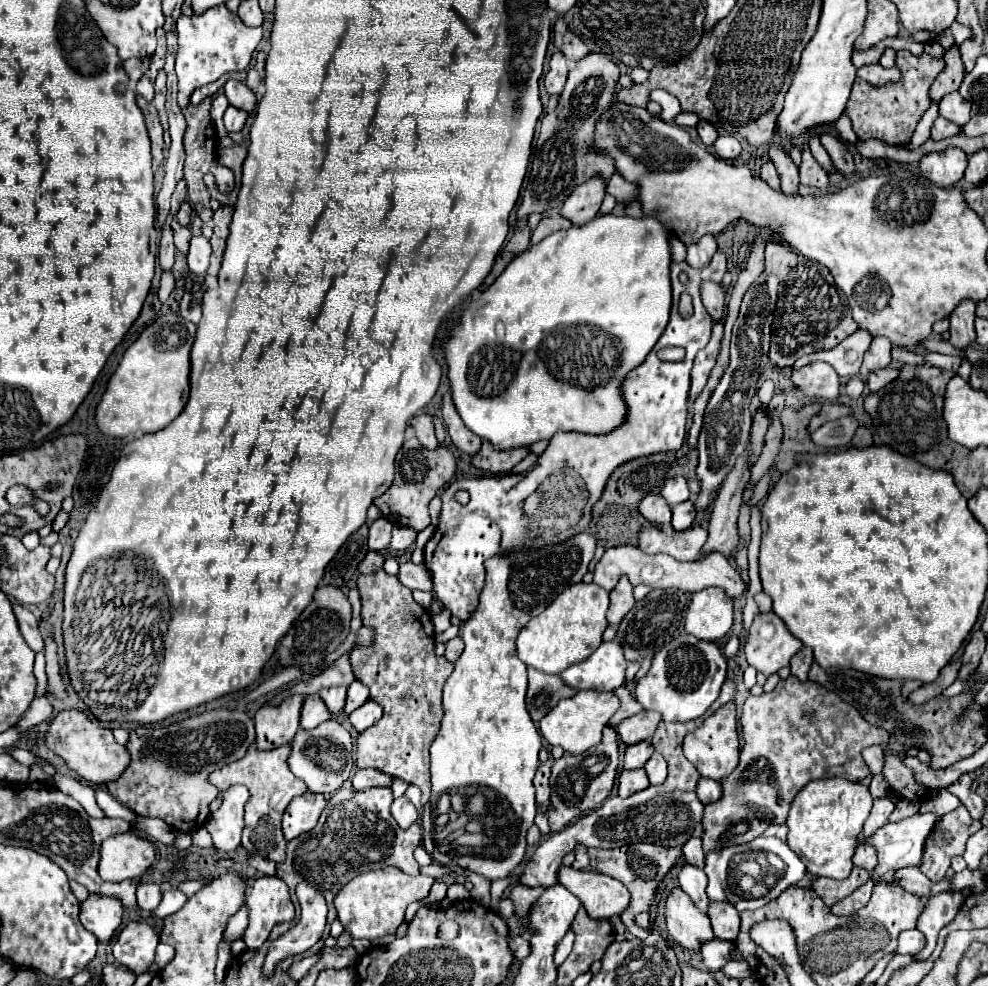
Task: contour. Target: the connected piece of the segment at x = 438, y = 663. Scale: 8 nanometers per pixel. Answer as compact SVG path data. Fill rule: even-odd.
M377 571L371 575L357 577L357 589L361 595L361 619L365 627L375 631L371 645L359 645L351 651L351 667L355 679L365 683L371 691L371 699L383 707L383 717L373 727L365 729L357 737L357 767L373 767L391 777L399 777L407 783L413 783L421 789L423 797L421 803L429 801L429 747L439 731L439 723L443 717L441 709L441 693L447 677L453 673L453 665L445 657L435 657L435 631L431 623L431 615L419 607L413 597L411 589L403 587L397 577L387 575L385 571Z

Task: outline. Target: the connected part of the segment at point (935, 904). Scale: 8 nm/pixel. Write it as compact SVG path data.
M955 891L955 893L939 893L935 897L931 897L927 903L925 903L925 909L923 913L919 915L919 921L917 921L917 929L925 933L927 937L927 947L917 955L917 959L927 959L933 949L935 949L935 941L937 941L937 933L953 921L953 917L957 915L959 907L963 905L963 899L965 895L961 891Z

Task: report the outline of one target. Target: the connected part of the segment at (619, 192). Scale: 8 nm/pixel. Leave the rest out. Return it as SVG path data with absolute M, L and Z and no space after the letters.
M617 173L611 177L611 181L609 181L609 185L607 185L607 193L611 193L611 195L617 199L619 205L623 205L625 201L637 197L635 183L627 183L627 181L623 181L623 177L619 177Z

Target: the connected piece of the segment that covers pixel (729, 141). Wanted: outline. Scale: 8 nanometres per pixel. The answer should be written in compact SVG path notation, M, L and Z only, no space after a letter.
M721 135L721 137L717 137L713 149L715 149L717 157L719 157L719 159L725 159L725 161L735 159L735 157L739 157L739 153L741 153L739 141L737 141L735 137L731 137L731 135Z

